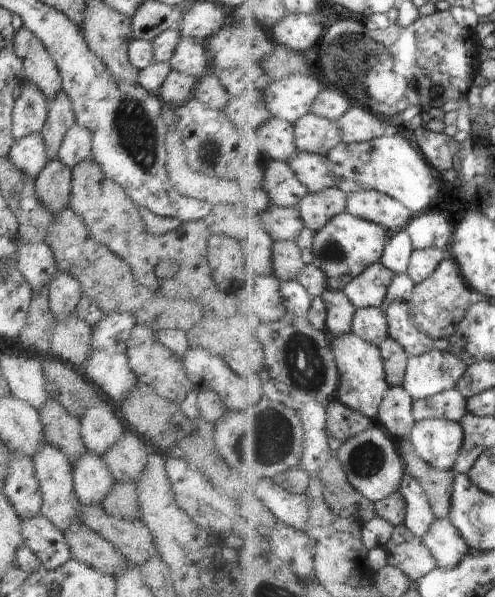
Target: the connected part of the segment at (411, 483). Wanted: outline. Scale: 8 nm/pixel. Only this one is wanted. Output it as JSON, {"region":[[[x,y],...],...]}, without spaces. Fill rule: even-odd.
{"region":[[[407,474],[404,478],[400,491],[409,504],[409,512],[405,525],[417,538],[426,539],[433,525],[438,520],[434,515],[429,494],[425,492],[425,488],[421,482],[410,474]]]}

